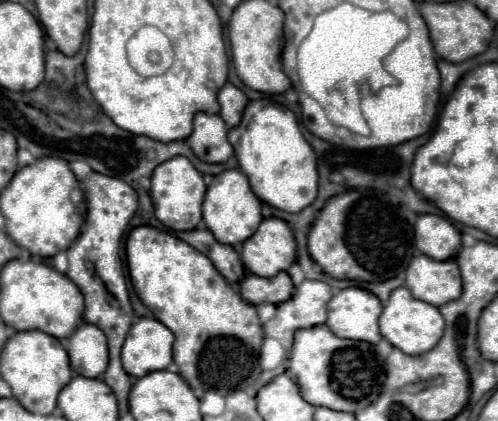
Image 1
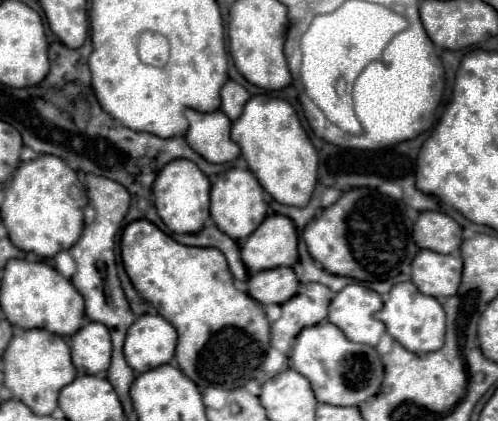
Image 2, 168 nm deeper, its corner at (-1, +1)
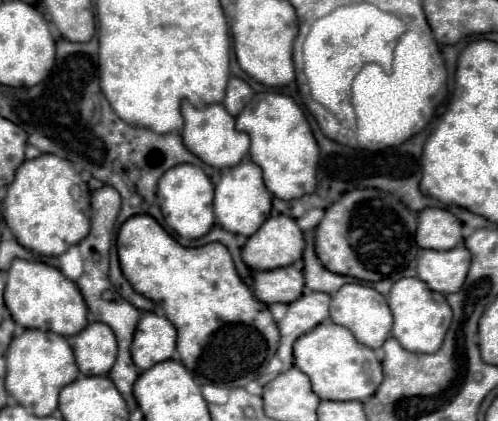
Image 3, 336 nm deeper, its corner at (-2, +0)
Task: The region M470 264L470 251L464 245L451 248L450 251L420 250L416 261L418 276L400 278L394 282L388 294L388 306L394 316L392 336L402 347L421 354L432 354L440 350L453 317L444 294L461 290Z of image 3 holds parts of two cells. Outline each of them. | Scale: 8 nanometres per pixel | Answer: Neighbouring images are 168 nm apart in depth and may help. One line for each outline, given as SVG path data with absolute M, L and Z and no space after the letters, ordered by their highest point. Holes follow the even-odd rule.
M464 245L450 251L423 249L416 261L417 278L433 292L452 294L461 290L470 264L470 251Z
M417 277L400 278L394 282L388 294L388 306L394 316L392 336L402 347L421 354L432 354L440 350L453 317L444 294L428 289Z

